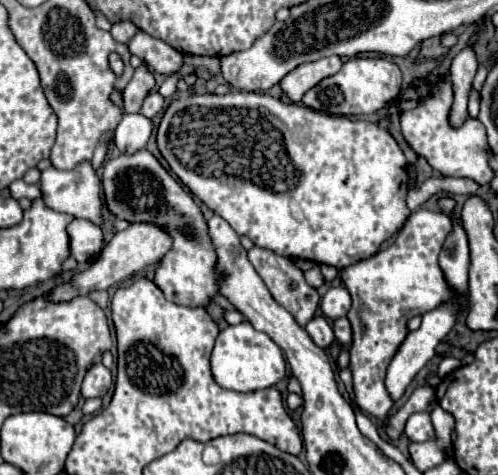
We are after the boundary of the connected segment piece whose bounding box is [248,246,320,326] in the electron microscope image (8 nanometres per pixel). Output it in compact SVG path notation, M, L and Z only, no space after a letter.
M252 246L252 248L248 250L248 260L250 260L252 266L256 268L258 276L264 280L264 284L266 284L266 288L270 290L272 298L274 298L282 308L286 308L286 310L294 316L294 320L296 320L300 326L304 326L304 324L314 316L314 312L316 312L318 304L320 304L320 296L318 296L316 288L312 288L312 286L304 280L302 270L300 270L292 260L288 260L288 258L276 254L276 252L270 252L270 250L266 250L266 248L258 248L258 246Z

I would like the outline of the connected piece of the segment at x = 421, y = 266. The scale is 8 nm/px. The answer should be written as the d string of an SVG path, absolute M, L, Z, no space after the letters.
M422 208L422 210L410 214L402 232L394 238L392 244L388 244L384 250L380 250L372 258L360 260L360 262L344 268L344 272L342 272L344 286L348 288L348 292L354 300L352 314L350 314L352 328L356 328L356 330L352 330L354 342L350 346L350 370L352 370L354 394L356 394L354 400L362 408L362 412L366 412L370 418L382 420L388 414L388 410L392 408L392 400L384 388L384 376L386 376L386 368L388 368L394 352L398 350L398 346L402 344L402 340L408 334L406 322L412 316L422 316L422 314L426 314L426 312L430 312L430 310L434 310L446 302L458 304L460 310L468 308L468 294L462 294L462 298L456 298L456 292L448 286L444 272L438 264L438 254L440 254L444 240L450 232L452 232L452 218L450 216Z

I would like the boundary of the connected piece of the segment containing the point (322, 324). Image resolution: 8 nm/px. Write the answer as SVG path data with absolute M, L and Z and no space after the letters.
M314 316L304 328L310 334L310 338L314 340L314 344L318 344L320 348L328 348L334 342L334 332L322 316Z

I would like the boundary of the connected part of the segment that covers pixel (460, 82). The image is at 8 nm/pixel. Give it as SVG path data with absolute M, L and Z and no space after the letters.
M470 46L464 48L462 52L458 52L452 60L452 68L450 68L450 80L454 84L454 106L452 106L452 114L450 114L452 126L460 126L464 122L464 118L468 116L466 104L468 104L468 92L472 88L476 68L478 68L478 62L476 62L476 56Z

